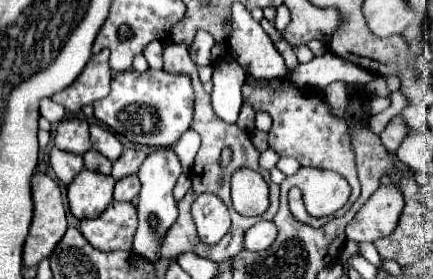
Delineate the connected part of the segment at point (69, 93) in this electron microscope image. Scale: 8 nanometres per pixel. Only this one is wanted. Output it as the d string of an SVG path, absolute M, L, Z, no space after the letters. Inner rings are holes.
M101 49L97 55L89 59L81 75L75 79L75 83L55 93L51 99L61 103L67 113L77 115L85 105L103 99L109 93L109 83L111 83L109 51Z

